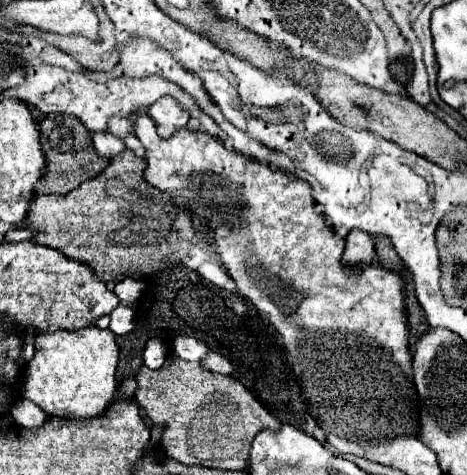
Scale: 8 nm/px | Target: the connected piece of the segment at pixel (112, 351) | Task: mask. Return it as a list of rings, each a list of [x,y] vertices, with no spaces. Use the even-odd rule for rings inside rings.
[[[86,327],[82,331],[56,331],[36,335],[36,353],[26,367],[22,395],[42,407],[50,417],[90,419],[100,415],[116,391],[118,345],[110,329]]]

